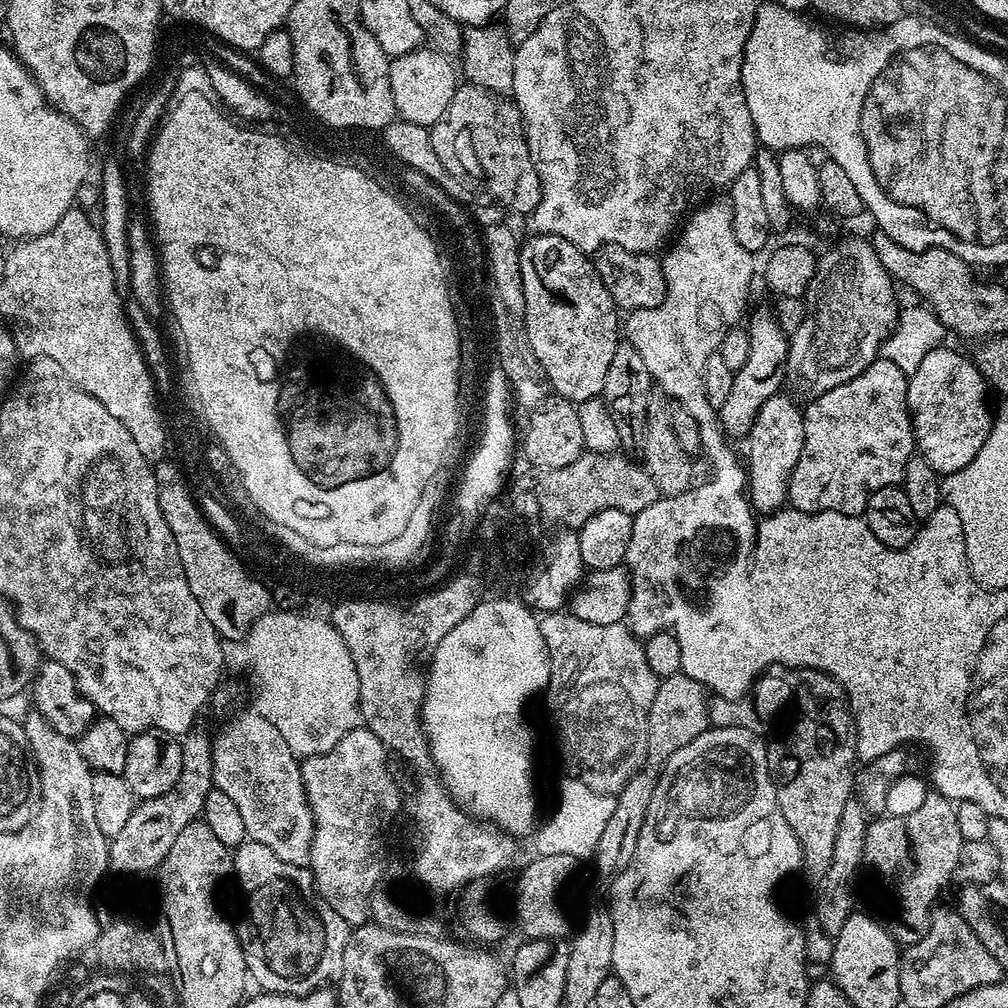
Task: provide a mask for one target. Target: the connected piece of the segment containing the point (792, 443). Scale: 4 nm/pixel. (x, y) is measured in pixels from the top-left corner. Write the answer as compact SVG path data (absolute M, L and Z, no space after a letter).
M777 394L767 400L746 437L749 468L746 470L746 491L753 509L760 514L779 512L785 507L788 483L794 474L794 466L798 466L798 458L802 458L804 414L791 395L784 395Z

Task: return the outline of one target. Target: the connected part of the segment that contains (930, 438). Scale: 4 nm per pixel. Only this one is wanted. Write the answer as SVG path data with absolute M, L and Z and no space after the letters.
M947 346L931 350L917 370L909 375L908 410L912 414L912 431L916 433L916 446L919 455L924 456L926 462L930 462L930 466L934 466L934 470L940 473L941 477L954 474L974 462L978 450L982 450L986 438L992 433L994 412L993 409L988 409L988 392L990 393L990 385L975 363Z

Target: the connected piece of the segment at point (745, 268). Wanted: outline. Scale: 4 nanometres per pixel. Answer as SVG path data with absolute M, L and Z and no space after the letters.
M701 203L683 221L675 237L676 245L662 256L668 287L664 301L656 308L629 311L622 328L627 343L642 354L655 387L661 388L669 401L694 414L702 434L703 451L712 459L711 467L717 472L733 473L738 468L736 456L728 449L729 441L720 426L717 409L708 404L704 375L706 362L720 351L722 338L745 319L754 256L738 246L738 238L734 238L731 203L712 203Z

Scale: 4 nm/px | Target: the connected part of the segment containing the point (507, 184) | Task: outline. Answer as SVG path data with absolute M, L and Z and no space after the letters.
M469 82L461 83L450 98L450 106L446 106L446 114L430 131L434 154L450 174L482 186L497 205L509 208L508 212L517 217L527 217L536 209L542 186L515 100Z

